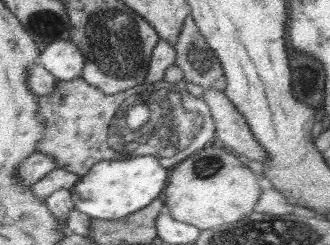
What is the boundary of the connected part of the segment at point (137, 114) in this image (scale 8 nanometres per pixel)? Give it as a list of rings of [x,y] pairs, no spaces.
[[[81,77],[72,81],[57,80],[54,93],[38,96],[36,100],[38,116],[44,118],[44,139],[40,139],[36,152],[50,154],[56,160],[57,169],[76,173],[79,177],[86,175],[94,163],[106,159],[132,159],[140,155],[154,156],[164,170],[170,171],[190,154],[211,145],[216,138],[215,121],[205,100],[179,91],[176,84],[164,79],[154,83],[144,81],[114,95],[106,95]]]

